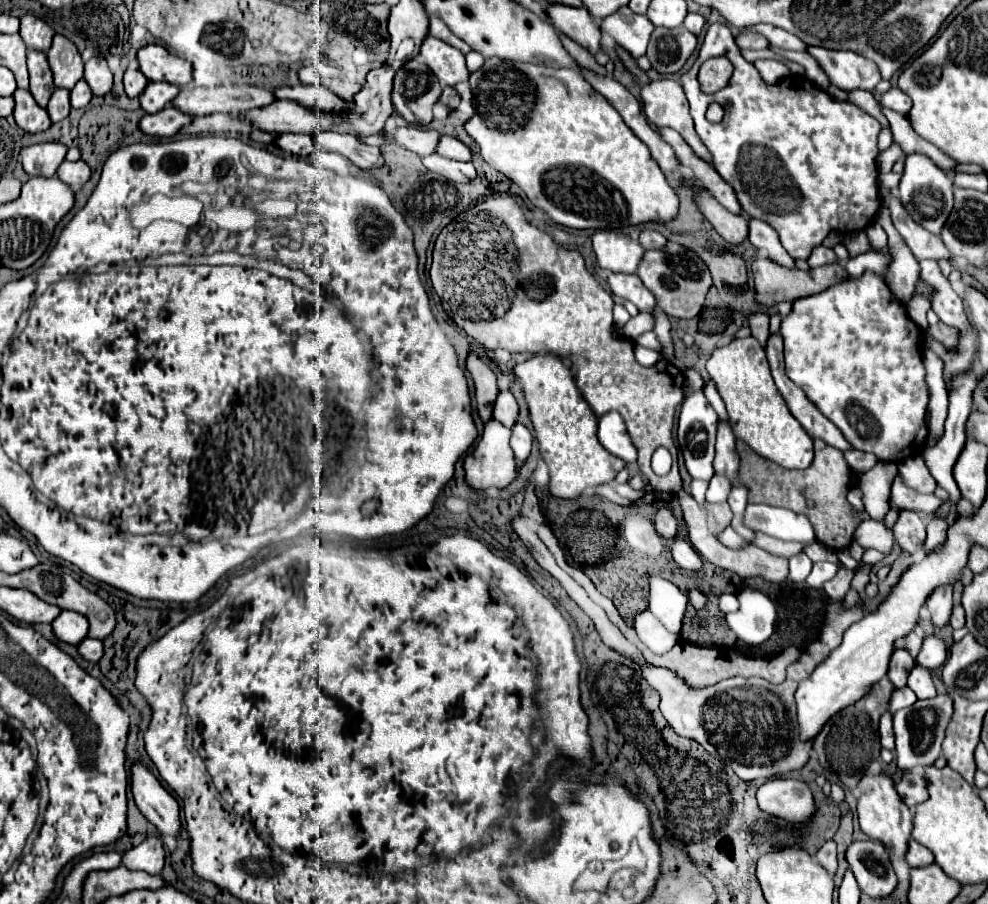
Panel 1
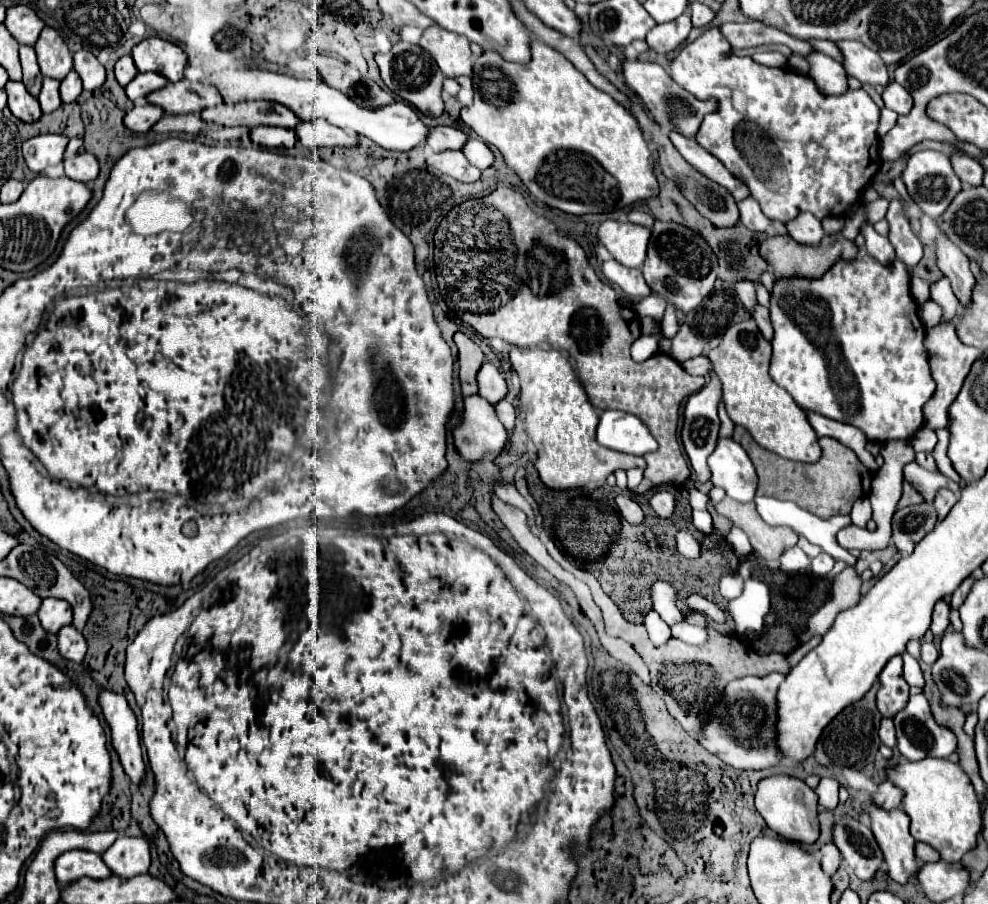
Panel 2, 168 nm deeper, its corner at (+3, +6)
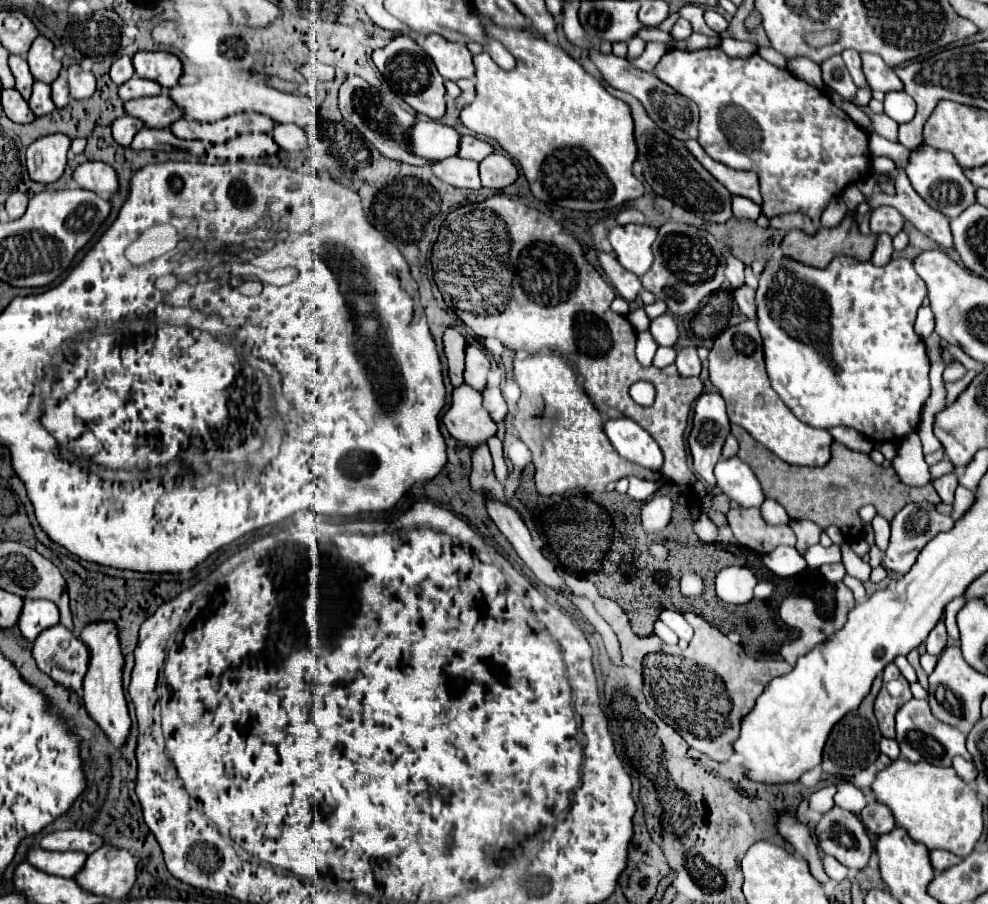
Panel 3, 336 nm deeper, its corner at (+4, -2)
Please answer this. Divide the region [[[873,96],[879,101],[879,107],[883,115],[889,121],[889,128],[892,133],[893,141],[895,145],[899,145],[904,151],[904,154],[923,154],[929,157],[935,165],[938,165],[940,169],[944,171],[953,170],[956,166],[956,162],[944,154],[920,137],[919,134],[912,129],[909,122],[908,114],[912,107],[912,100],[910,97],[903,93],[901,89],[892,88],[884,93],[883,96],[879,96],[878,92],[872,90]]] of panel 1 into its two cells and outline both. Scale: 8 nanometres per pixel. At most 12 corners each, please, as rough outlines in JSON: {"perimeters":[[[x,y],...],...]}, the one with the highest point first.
{"perimeters":[[[898,88],[887,91],[880,100],[884,107],[908,116],[910,97]],[[881,104],[894,144],[905,155],[926,155],[944,171],[955,168],[955,161],[920,137],[908,116]]]}

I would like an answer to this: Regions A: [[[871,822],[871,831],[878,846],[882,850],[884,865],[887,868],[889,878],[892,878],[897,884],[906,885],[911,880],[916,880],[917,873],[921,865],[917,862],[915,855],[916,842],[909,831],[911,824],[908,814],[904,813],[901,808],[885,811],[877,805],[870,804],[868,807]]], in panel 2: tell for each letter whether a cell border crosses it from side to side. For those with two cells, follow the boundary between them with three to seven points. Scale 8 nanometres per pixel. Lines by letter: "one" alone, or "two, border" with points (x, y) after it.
A: one

